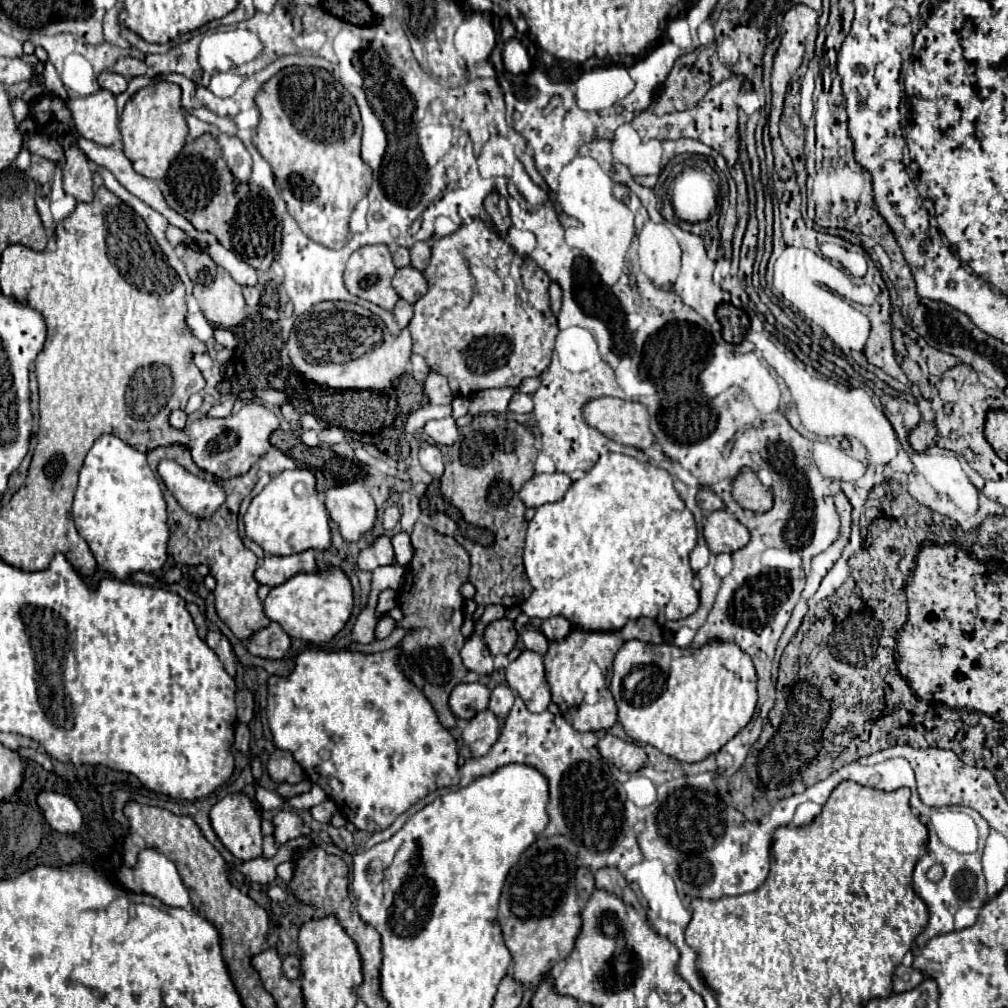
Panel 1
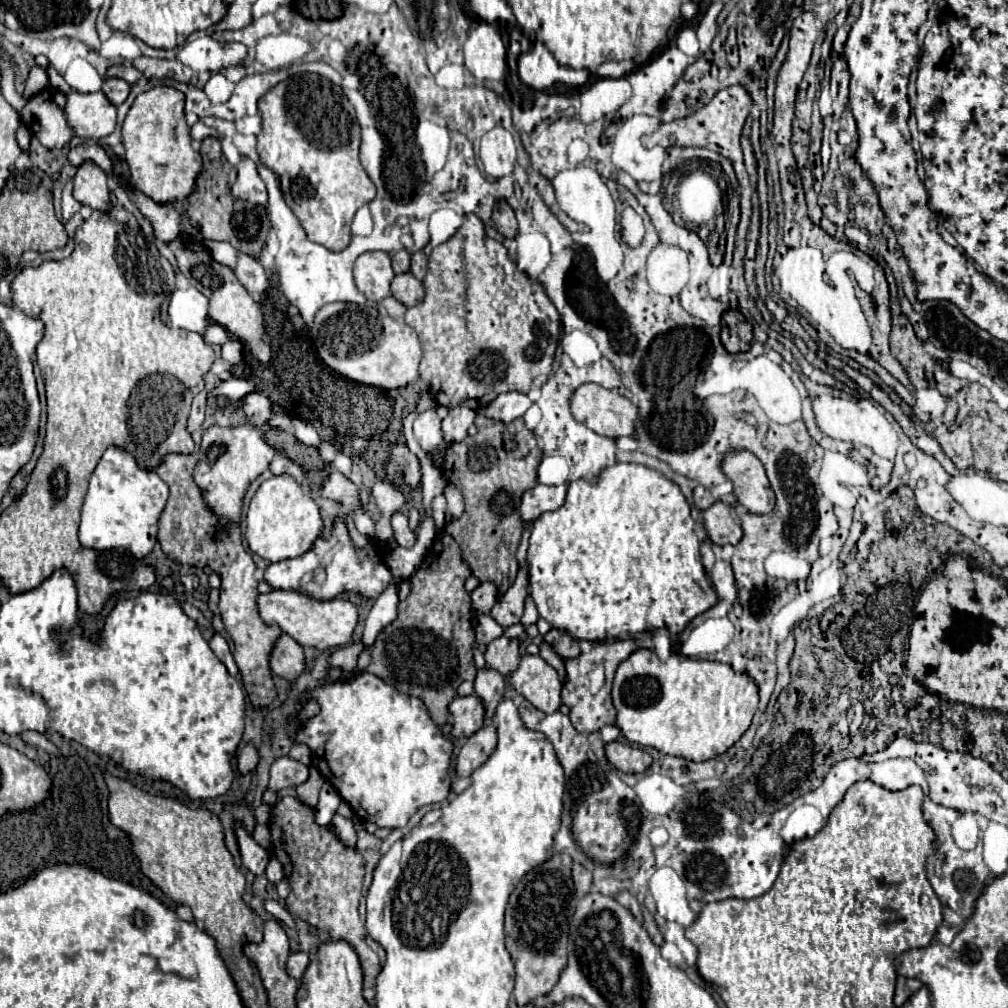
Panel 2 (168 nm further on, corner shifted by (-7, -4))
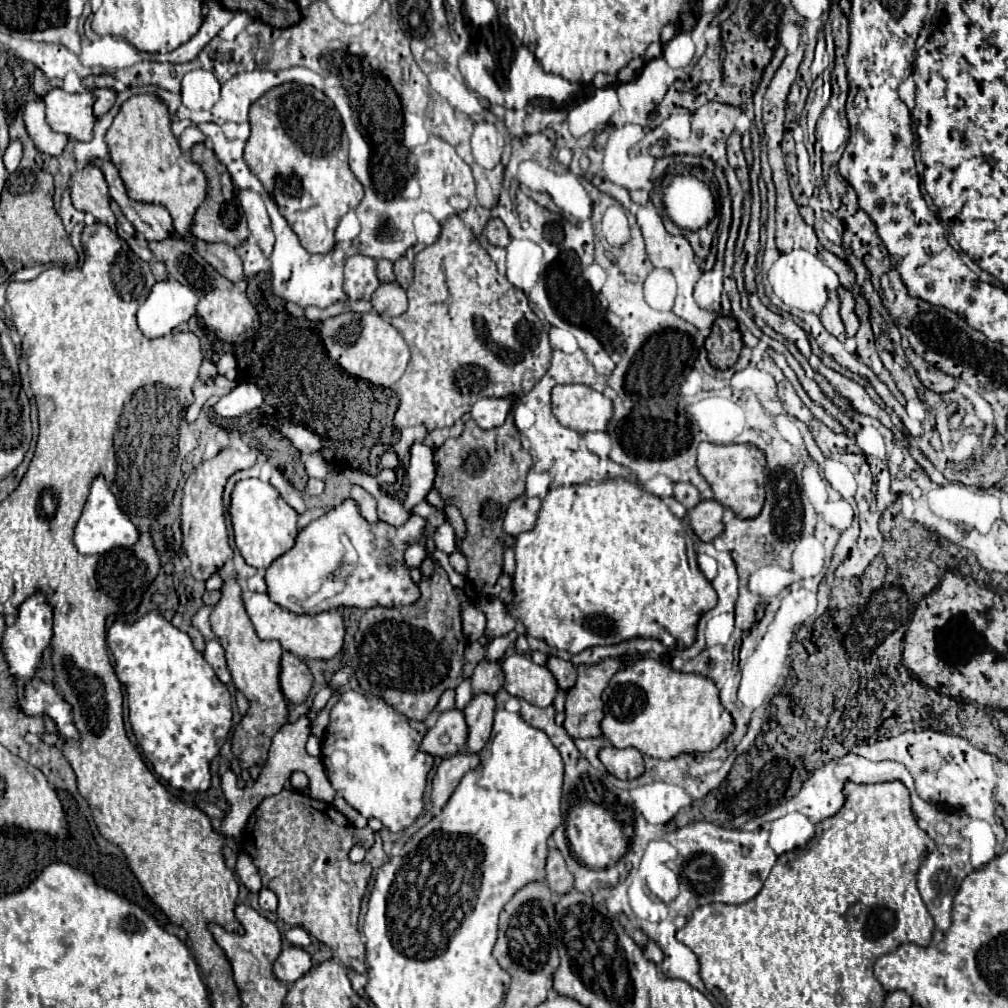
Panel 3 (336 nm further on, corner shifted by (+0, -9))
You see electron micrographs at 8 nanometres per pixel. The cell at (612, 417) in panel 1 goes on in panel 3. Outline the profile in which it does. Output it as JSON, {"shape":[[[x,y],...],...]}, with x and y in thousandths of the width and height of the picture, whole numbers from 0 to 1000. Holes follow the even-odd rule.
{"shape":[[[561,381],[547,387],[549,413],[572,429],[598,429],[606,417],[606,397],[578,381]]]}

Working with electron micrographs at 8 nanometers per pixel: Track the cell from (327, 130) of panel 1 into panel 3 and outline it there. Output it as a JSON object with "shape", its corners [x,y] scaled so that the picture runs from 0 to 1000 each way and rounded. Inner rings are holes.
{"shape":[[[295,81],[279,83],[269,87],[249,103],[246,112],[249,135],[243,145],[243,161],[247,169],[259,179],[261,187],[271,194],[279,214],[287,220],[291,230],[297,234],[299,244],[309,250],[328,250],[332,244],[332,224],[338,214],[352,208],[360,198],[360,185],[350,175],[344,163],[344,135],[340,129],[338,115],[334,113],[330,101],[311,85],[301,85]]]}

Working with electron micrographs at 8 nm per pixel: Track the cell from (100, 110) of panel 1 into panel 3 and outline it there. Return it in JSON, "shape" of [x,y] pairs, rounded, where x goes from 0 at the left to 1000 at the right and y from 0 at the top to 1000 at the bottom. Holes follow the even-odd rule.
{"shape":[[[51,87],[43,101],[47,105],[47,121],[55,131],[66,133],[72,139],[90,139],[94,113],[92,95],[88,89],[68,93],[61,87]]]}

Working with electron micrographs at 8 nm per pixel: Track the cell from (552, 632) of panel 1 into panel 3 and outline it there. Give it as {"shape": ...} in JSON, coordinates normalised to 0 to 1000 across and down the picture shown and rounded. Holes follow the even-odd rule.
{"shape":[[[545,651],[543,663],[545,663],[547,669],[551,671],[553,681],[555,681],[559,687],[564,687],[564,683],[568,683],[570,675],[572,675],[572,667],[570,667],[570,661],[568,661],[566,657],[557,655],[557,653],[551,653],[551,651]]]}

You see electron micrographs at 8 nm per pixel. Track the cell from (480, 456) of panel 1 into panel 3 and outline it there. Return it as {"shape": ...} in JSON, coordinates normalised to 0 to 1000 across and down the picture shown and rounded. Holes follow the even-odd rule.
{"shape":[[[509,411],[497,421],[497,425],[479,427],[469,417],[461,419],[455,435],[445,435],[438,444],[432,446],[432,486],[439,496],[453,502],[461,520],[463,530],[457,538],[457,548],[465,556],[463,575],[469,581],[491,579],[499,565],[499,546],[509,542],[511,534],[499,528],[499,512],[503,500],[521,490],[521,472],[529,462],[527,450],[517,440],[517,431],[509,421]]]}

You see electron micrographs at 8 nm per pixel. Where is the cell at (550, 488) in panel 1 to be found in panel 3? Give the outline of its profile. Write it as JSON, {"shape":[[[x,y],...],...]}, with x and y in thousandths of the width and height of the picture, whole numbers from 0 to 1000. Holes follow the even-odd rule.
{"shape":[[[517,492],[513,496],[509,496],[503,504],[501,516],[499,516],[499,528],[505,532],[515,532],[517,528],[529,526],[531,518],[533,518],[533,508],[537,504],[537,496],[535,494],[523,494]]]}

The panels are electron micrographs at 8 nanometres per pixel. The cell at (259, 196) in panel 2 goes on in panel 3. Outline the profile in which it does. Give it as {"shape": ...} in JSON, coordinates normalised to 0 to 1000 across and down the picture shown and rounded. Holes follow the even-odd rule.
{"shape":[[[239,188],[237,200],[243,208],[249,234],[257,240],[259,250],[267,256],[269,248],[271,248],[271,228],[269,228],[267,214],[265,214],[265,208],[263,208],[259,194],[255,190],[249,190],[249,188]]]}

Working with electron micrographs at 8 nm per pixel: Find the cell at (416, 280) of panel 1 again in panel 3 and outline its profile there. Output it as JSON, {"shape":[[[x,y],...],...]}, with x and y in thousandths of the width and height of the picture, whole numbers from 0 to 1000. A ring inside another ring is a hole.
{"shape":[[[394,280],[378,282],[374,286],[374,290],[370,290],[368,304],[376,313],[390,315],[390,313],[396,313],[404,308],[404,292]]]}

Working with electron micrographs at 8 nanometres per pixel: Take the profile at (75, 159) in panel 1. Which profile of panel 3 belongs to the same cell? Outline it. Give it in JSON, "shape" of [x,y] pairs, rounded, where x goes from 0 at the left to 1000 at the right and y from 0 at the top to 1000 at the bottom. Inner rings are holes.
{"shape":[[[86,163],[76,169],[70,179],[70,198],[78,210],[90,210],[98,220],[106,222],[116,232],[116,218],[108,206],[108,187],[100,167]]]}

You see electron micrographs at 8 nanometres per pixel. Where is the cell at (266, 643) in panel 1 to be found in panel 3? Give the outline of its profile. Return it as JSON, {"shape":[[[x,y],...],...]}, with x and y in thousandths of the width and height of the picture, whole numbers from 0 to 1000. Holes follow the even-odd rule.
{"shape":[[[281,647],[279,655],[279,683],[287,696],[299,698],[311,683],[311,669],[295,651]]]}

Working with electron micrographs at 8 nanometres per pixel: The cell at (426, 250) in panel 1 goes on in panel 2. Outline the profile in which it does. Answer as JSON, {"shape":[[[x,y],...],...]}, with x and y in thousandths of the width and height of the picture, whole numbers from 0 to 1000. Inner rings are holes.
{"shape":[[[413,249],[413,251],[409,253],[407,271],[411,271],[413,277],[421,277],[423,267],[425,267],[425,255],[423,255],[423,251],[421,251],[421,249]]]}

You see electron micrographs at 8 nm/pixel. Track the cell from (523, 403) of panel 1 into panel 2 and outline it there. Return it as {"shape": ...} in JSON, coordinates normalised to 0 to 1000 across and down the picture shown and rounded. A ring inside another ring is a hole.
{"shape":[[[506,388],[506,390],[494,392],[486,402],[482,402],[478,406],[478,410],[482,414],[486,414],[486,416],[506,420],[506,418],[510,418],[514,414],[520,414],[520,410],[526,406],[526,402],[528,402],[528,398],[524,396],[524,392]]]}

